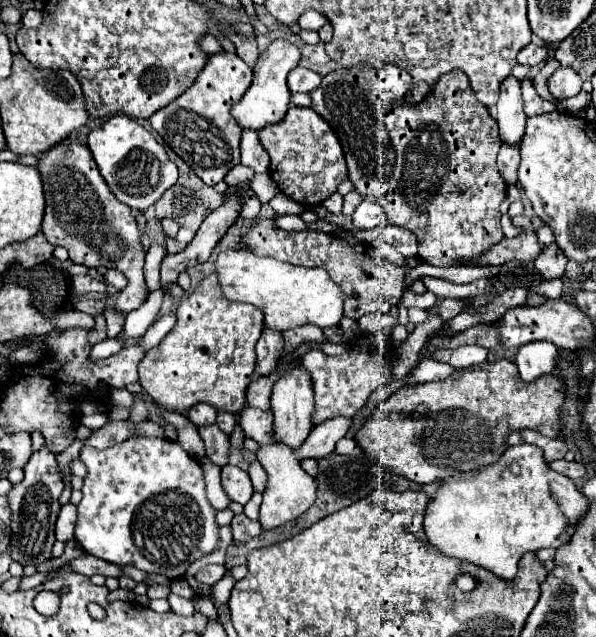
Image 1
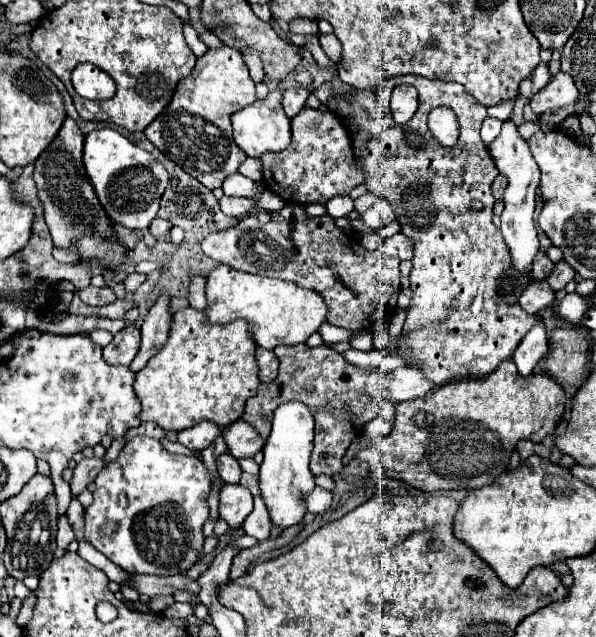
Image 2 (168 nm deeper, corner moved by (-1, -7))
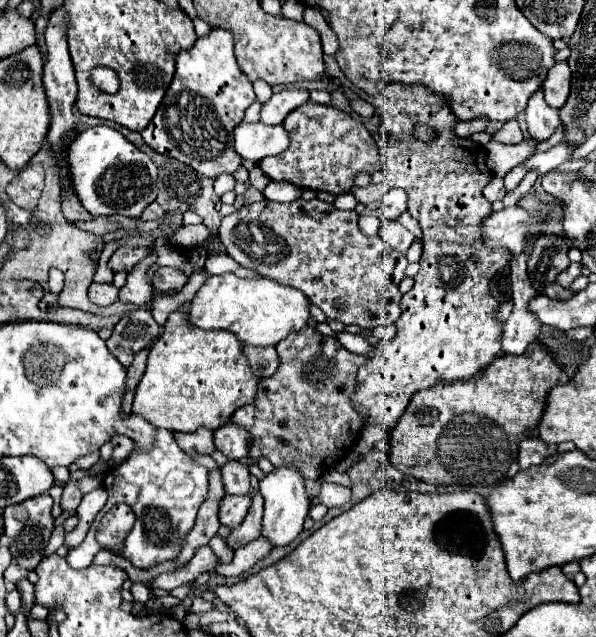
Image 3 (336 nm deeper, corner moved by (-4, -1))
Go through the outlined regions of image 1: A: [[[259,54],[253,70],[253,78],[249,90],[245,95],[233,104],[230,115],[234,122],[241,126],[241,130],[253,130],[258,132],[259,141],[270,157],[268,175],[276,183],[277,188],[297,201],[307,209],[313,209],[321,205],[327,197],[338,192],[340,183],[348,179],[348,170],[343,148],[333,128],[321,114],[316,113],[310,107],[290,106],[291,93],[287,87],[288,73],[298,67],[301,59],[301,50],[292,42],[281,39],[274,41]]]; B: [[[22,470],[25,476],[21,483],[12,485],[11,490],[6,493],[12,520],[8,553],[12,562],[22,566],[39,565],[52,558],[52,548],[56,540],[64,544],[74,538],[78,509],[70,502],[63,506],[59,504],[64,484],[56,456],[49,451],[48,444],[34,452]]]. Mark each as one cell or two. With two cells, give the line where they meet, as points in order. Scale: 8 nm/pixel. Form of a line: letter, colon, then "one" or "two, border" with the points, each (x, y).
A: two, border (290, 106), (277, 123), (267, 125), (258, 132)
B: two, border (62, 506), (55, 521), (54, 535), (56, 539)

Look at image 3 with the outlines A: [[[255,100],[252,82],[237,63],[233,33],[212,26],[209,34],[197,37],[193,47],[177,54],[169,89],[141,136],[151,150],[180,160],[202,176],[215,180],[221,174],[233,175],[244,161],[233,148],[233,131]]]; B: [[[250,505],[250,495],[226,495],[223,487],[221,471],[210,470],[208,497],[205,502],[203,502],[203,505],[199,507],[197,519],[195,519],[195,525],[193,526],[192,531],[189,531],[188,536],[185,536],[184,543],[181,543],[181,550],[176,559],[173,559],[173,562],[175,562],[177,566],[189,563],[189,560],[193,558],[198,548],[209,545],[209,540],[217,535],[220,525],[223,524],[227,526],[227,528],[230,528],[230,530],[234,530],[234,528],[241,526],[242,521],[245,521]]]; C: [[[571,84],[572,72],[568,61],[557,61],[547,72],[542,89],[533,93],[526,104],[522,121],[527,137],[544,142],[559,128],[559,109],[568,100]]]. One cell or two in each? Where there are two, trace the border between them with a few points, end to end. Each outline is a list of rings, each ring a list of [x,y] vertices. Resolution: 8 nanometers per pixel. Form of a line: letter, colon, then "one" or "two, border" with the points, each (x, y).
A: one
B: two, border (226, 495), (217, 506), (217, 517), (220, 524)
C: two, border (542, 89), (544, 100), (552, 107), (558, 109)

